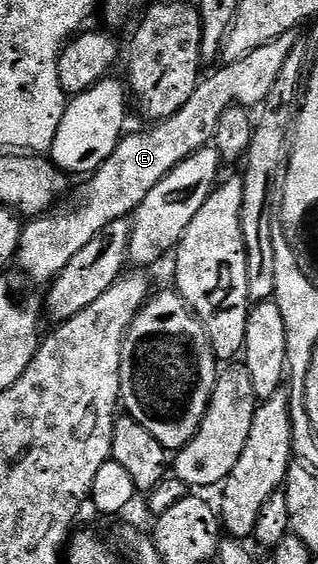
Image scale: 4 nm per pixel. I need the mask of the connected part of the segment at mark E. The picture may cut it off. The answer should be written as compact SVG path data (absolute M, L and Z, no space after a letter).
M296 31L285 33L271 44L255 49L243 60L224 63L220 67L222 70L215 71L210 78L209 75L202 77L197 83L195 92L191 92L191 100L187 100L187 104L183 104L183 108L175 116L171 116L165 122L150 125L148 127L150 130L145 130L142 134L126 133L121 143L115 148L115 152L111 152L107 161L88 179L89 186L82 188L81 195L78 196L74 206L69 206L66 210L54 209L50 213L34 217L24 223L21 243L16 252L16 265L21 265L22 272L29 274L31 281L52 283L53 279L63 272L63 268L71 264L71 256L77 255L84 246L91 244L91 240L95 240L95 236L99 236L99 232L103 232L107 224L120 218L129 218L133 211L139 208L139 204L147 200L147 192L151 192L151 188L155 188L159 180L168 176L184 158L190 158L197 150L206 149L216 139L219 120L229 111L230 106L257 108L264 105L267 95L274 88L275 81L283 70L283 65L286 64L288 56L300 40L300 35Z

